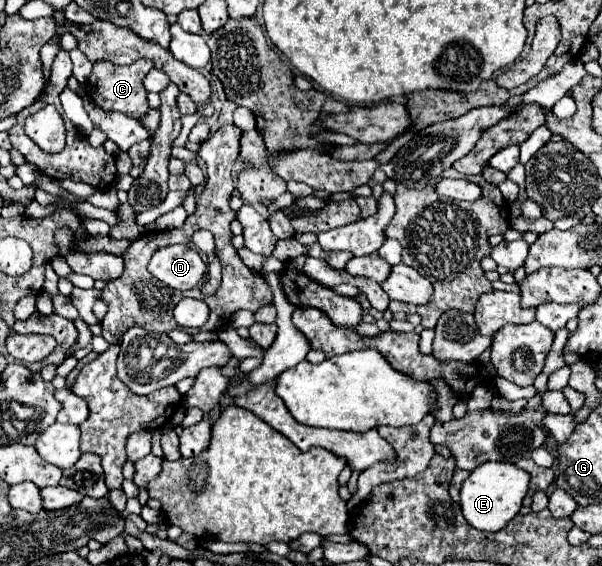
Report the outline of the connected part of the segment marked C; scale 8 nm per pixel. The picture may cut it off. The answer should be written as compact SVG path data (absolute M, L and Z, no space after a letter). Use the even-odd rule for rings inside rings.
M139 59L139 61L125 65L125 67L117 67L107 61L99 61L97 65L93 65L93 71L89 75L87 95L89 95L89 99L93 99L93 103L97 103L105 111L119 111L119 113L139 119L149 111L143 79L151 69L153 69L153 63L149 59Z

